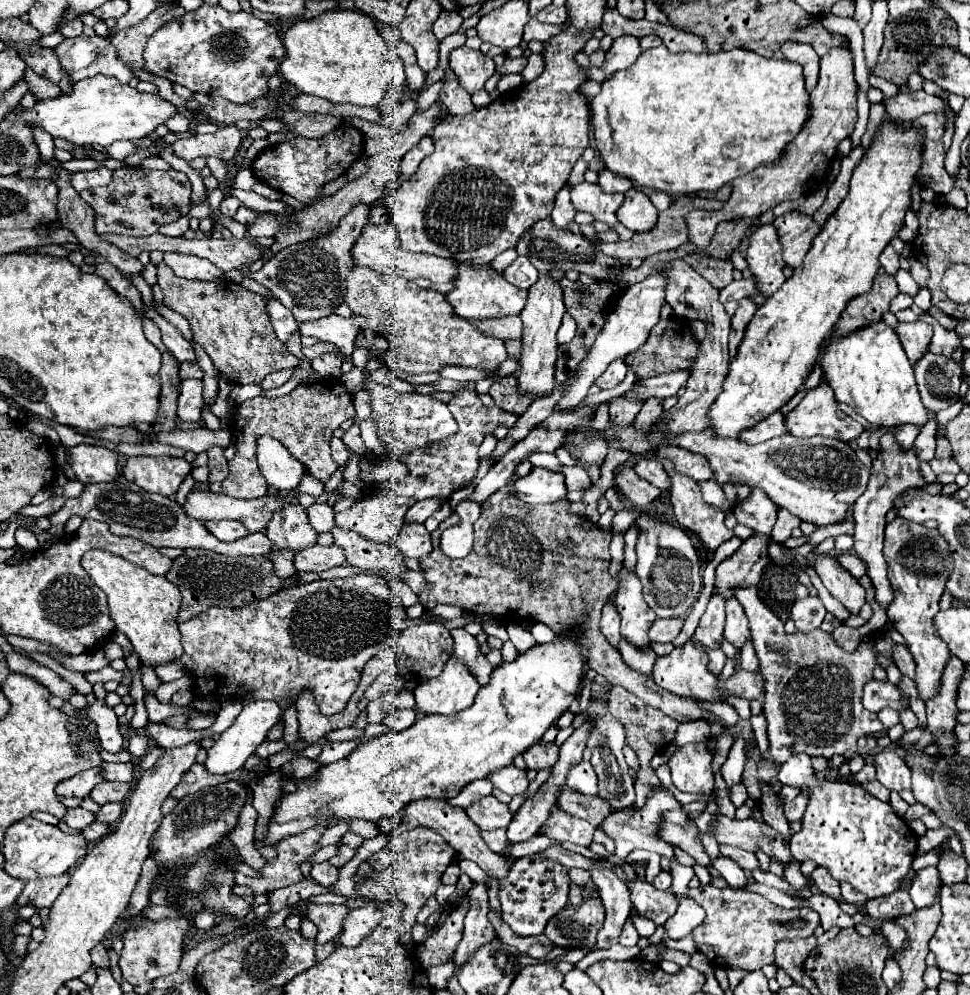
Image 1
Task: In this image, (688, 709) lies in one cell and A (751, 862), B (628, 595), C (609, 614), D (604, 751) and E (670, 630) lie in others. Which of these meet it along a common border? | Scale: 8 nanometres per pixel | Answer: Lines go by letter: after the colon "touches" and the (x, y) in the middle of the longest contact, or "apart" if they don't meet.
A: apart
B: touches (616, 590)
C: touches (601, 631)
D: apart
E: apart

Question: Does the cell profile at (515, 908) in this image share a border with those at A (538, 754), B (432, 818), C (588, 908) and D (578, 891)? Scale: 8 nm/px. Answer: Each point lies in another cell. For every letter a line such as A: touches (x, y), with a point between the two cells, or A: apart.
A: apart
B: touches (508, 872)
C: touches (552, 917)
D: touches (568, 893)

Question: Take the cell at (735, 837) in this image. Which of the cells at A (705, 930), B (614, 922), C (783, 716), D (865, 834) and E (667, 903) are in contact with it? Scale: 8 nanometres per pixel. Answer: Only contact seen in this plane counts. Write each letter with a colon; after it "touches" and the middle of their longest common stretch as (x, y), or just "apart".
A: apart
B: apart
C: apart
D: touches (789, 848)
E: apart

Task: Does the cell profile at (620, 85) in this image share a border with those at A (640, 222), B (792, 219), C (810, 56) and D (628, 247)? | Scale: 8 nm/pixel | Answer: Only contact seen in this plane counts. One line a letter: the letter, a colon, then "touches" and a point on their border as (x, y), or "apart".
A: touches (640, 187)
B: apart
C: touches (801, 72)
D: touches (686, 194)

